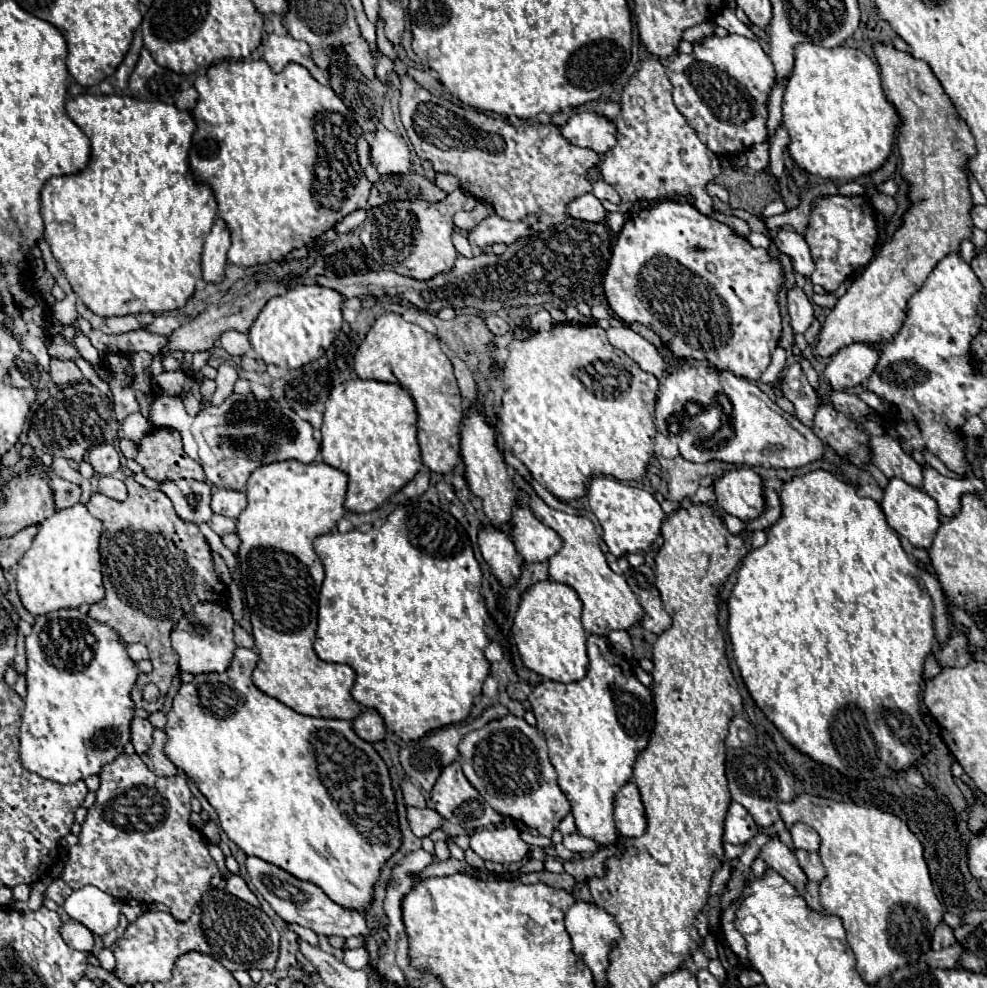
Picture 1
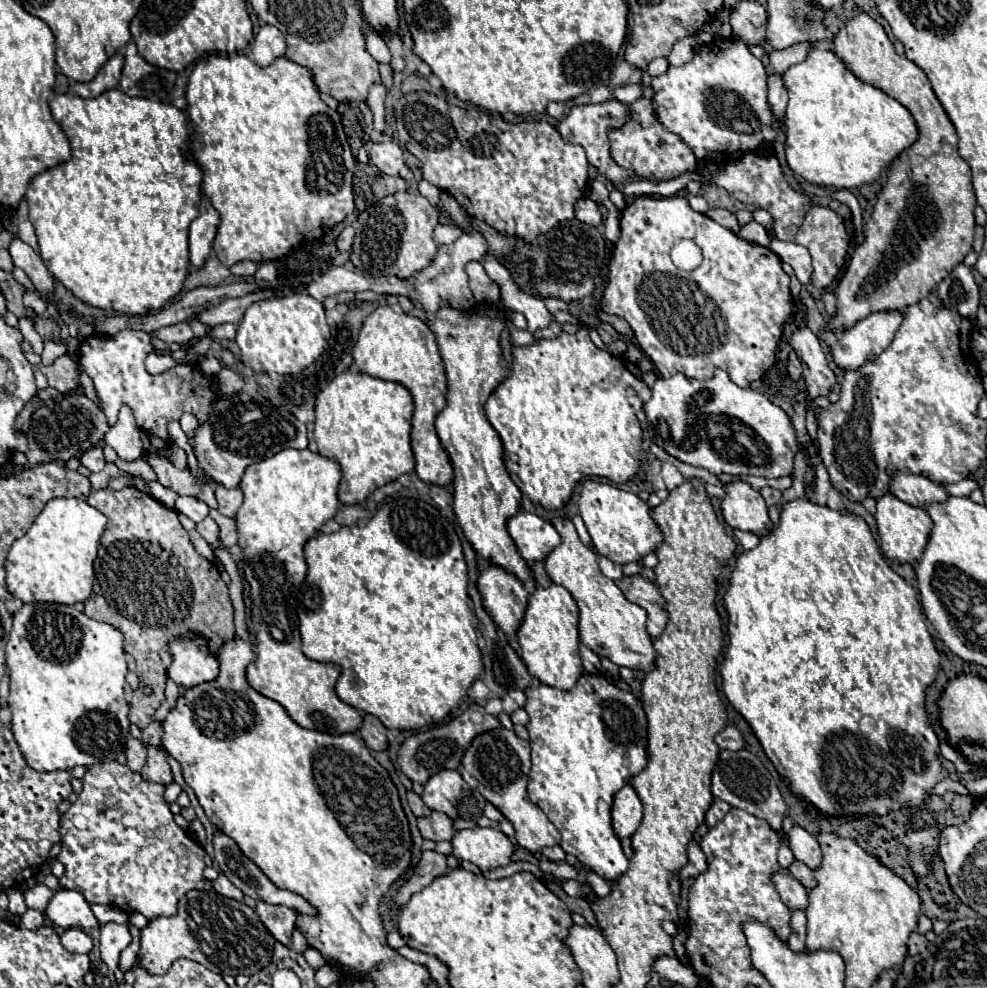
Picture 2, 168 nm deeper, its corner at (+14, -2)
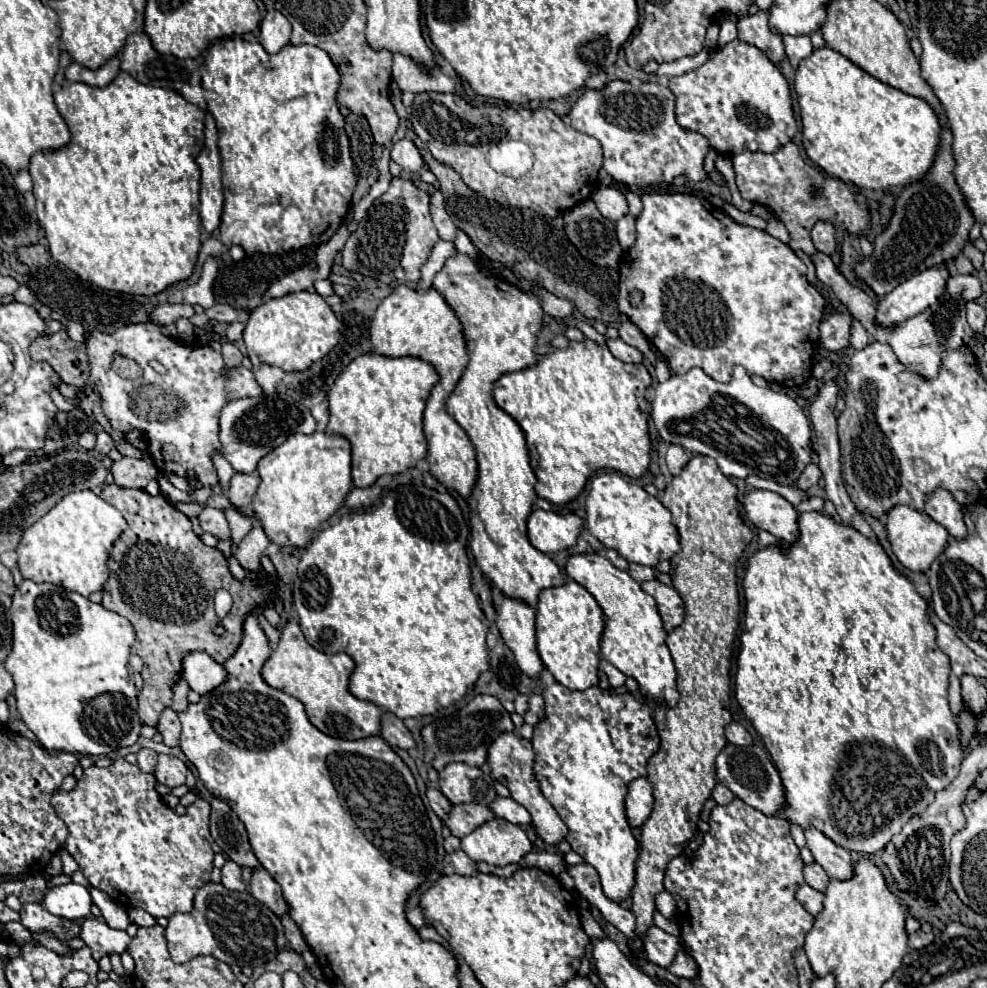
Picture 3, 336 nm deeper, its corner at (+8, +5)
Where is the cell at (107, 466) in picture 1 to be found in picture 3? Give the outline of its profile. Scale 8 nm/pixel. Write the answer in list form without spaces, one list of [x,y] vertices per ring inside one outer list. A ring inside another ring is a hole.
[[[99,432],[97,434],[97,446],[95,446],[95,450],[99,454],[109,454],[113,446],[115,446],[115,442],[113,442],[113,438],[107,432]]]

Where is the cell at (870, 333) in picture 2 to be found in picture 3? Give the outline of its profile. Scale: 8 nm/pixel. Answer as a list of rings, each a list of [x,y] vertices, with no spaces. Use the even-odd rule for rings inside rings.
[[[935,266],[901,282],[895,290],[879,300],[875,322],[879,322],[879,326],[887,326],[887,330],[907,322],[907,318],[937,302],[937,298],[945,292],[947,278],[947,266]]]

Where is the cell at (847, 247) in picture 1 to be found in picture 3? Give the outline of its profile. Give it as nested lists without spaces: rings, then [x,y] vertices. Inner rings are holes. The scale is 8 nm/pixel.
[[[827,220],[815,222],[815,226],[811,230],[811,240],[813,240],[815,248],[821,250],[823,254],[835,256],[839,242],[837,242],[837,228],[831,222],[827,222]]]

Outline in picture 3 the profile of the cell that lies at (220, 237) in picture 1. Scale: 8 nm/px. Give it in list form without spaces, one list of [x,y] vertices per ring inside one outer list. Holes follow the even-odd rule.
[[[207,114],[205,120],[205,146],[197,158],[201,168],[201,226],[203,232],[213,234],[219,228],[223,214],[223,186],[221,186],[221,158],[217,150],[217,132],[215,122]]]

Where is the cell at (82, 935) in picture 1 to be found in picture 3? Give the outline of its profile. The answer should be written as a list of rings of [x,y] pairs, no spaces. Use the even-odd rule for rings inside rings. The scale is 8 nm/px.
[[[89,916],[81,924],[81,940],[91,948],[93,958],[99,960],[101,956],[109,954],[123,954],[131,942],[127,932],[113,930],[105,922]]]

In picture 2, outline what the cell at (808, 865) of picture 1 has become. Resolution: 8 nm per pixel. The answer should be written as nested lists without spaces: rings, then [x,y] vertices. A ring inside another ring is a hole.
[[[795,861],[791,867],[789,867],[789,873],[805,887],[805,889],[813,889],[817,885],[815,877],[813,877],[813,869],[809,869],[805,863],[801,861]]]

